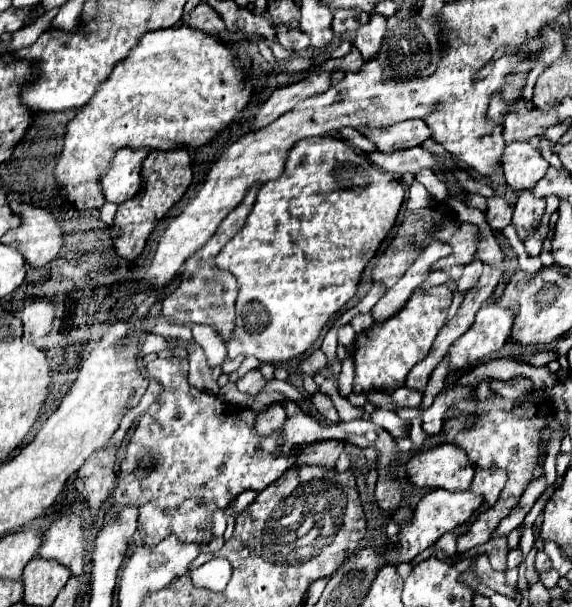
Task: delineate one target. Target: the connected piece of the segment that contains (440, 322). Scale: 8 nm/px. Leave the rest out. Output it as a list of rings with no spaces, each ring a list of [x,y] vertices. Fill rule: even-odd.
[[[432,287],[428,291],[416,291],[406,305],[388,321],[374,323],[372,329],[354,339],[352,359],[354,359],[354,393],[366,393],[370,387],[402,387],[410,369],[422,361],[438,331],[446,323],[446,311],[452,303],[452,291],[448,287]]]

